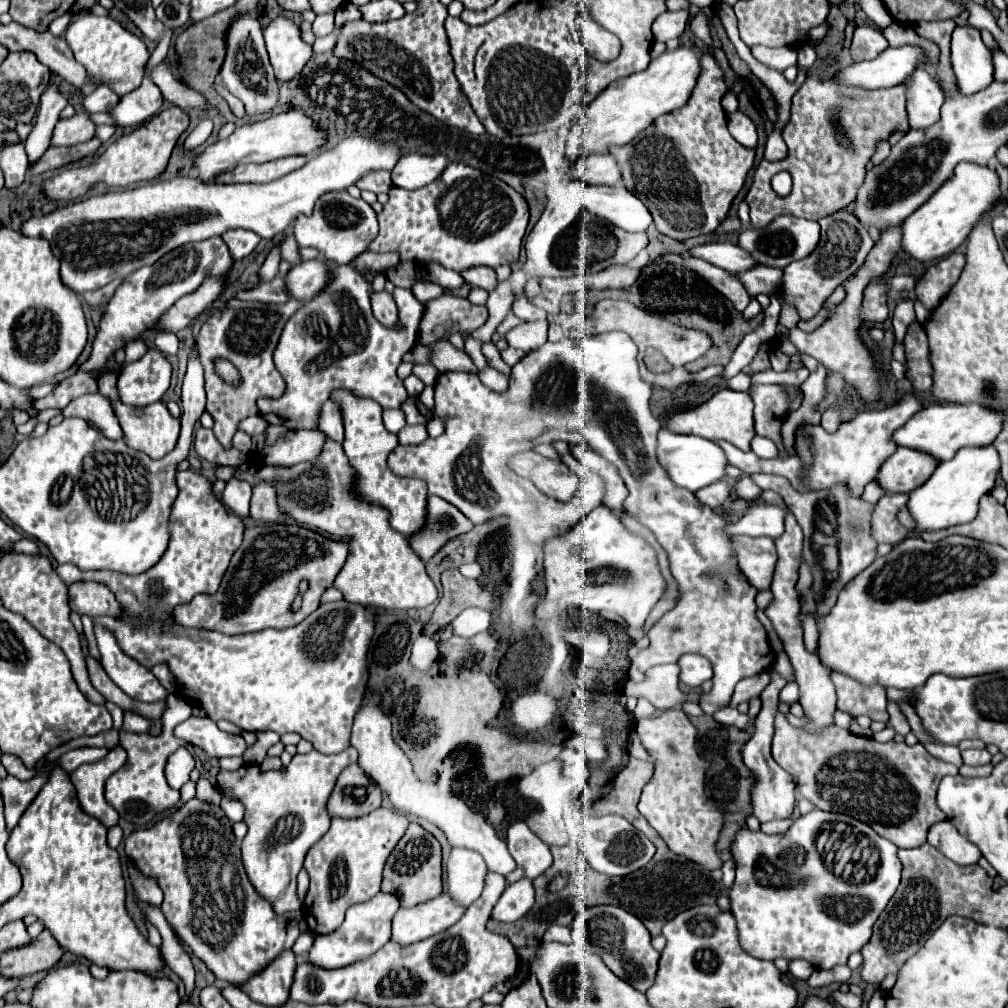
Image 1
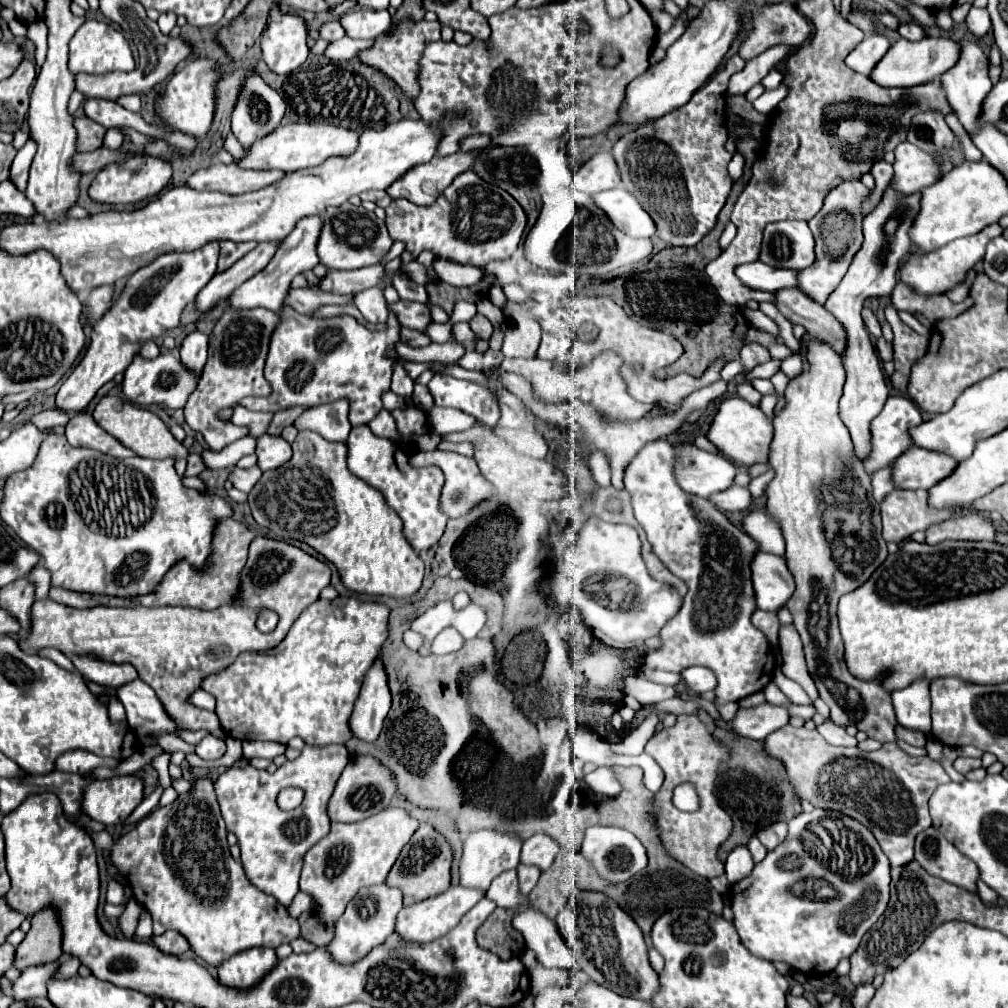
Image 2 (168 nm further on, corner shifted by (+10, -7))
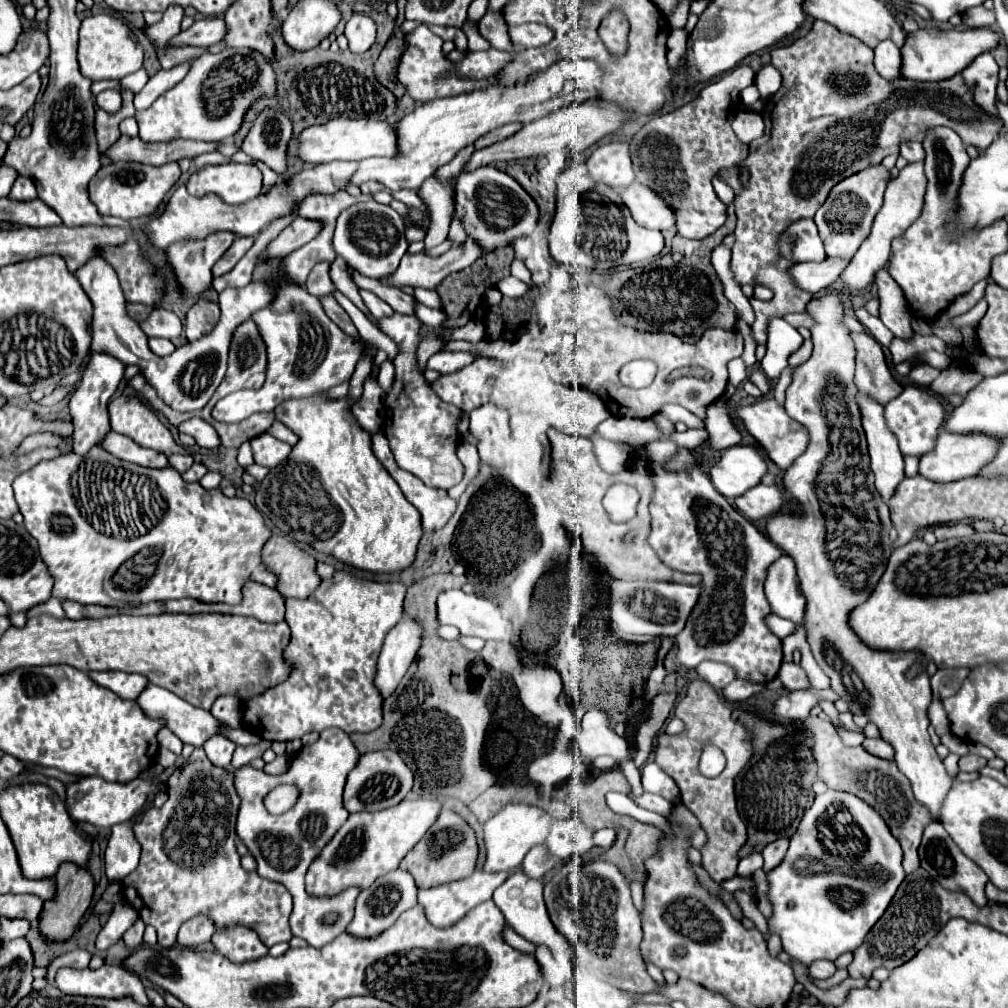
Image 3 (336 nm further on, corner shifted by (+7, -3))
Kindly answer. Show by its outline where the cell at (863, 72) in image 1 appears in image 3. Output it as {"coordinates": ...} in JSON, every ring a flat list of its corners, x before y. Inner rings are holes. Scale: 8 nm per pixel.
{"coordinates":[[983,26,983,28,973,28,973,30,937,30,937,28,921,28,919,32,911,34,901,48,903,56,903,78,909,80,921,80,921,82,937,82,951,78,959,72,963,72,979,54,991,52,999,44,999,30,993,26]]}

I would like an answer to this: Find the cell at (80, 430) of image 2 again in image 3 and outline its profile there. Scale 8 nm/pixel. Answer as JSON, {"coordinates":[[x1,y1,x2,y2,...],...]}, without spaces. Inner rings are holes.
{"coordinates":[[111,432,109,438,105,438,103,448,109,454,113,454,113,456,125,460,125,462,137,464,137,466,145,466,145,468,167,468,169,466,165,454,143,448,143,446,135,444,131,438,127,438,123,434,117,434,117,432]]}

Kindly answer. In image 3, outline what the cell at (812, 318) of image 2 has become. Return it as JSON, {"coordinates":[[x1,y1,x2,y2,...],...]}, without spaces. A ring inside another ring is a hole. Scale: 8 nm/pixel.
{"coordinates":[[851,334,855,348,857,348,857,372,855,372,855,382,857,388,885,406,893,396,901,394,901,384,893,378,885,354,881,346,875,342,873,336,869,334]]}

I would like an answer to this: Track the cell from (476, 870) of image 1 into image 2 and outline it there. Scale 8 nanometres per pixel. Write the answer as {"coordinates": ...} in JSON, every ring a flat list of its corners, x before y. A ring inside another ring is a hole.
{"coordinates":[[492,830,474,832,462,844,462,858,460,858,460,868,458,868,460,870,460,886,486,892,494,876,518,866,520,846,522,846,522,842,506,832,492,832]]}

